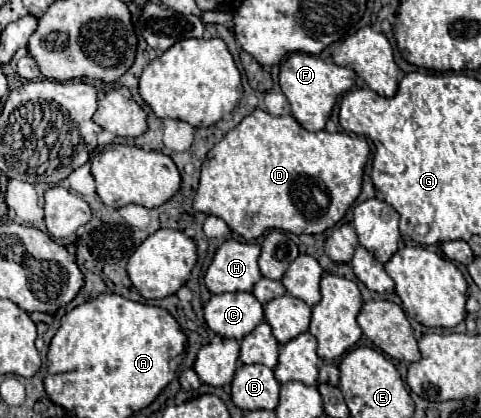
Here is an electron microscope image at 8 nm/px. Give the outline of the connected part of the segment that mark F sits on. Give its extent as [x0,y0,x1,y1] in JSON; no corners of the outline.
[279,53,355,131]

